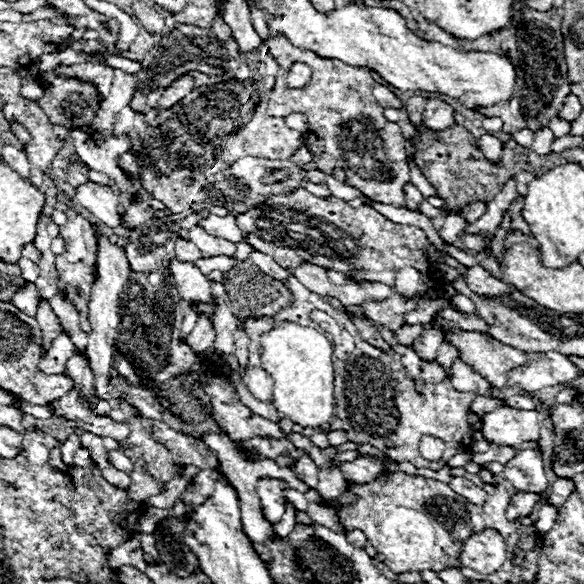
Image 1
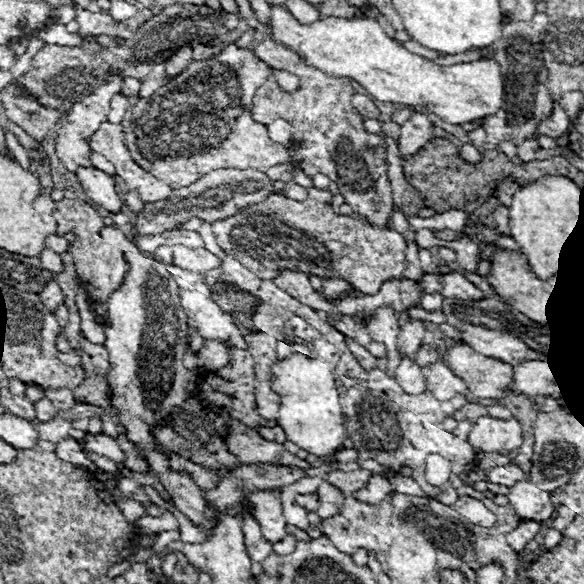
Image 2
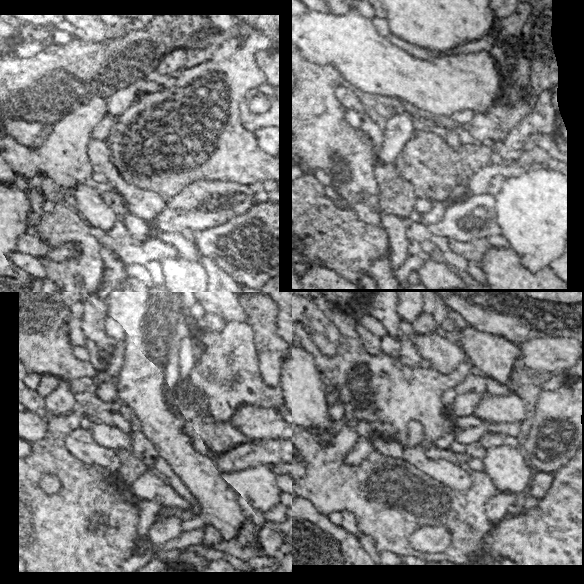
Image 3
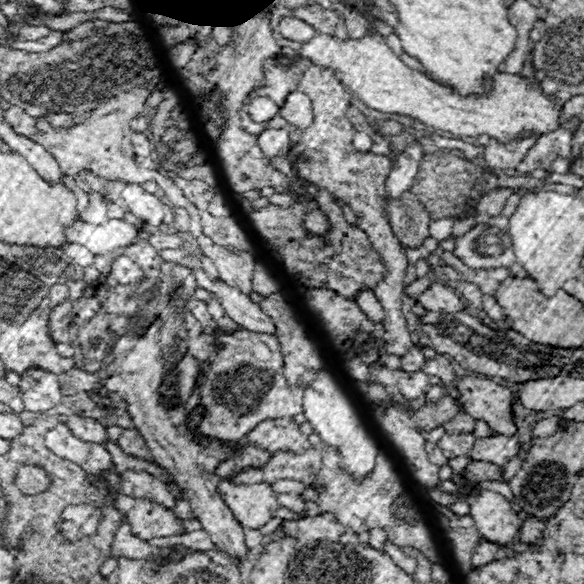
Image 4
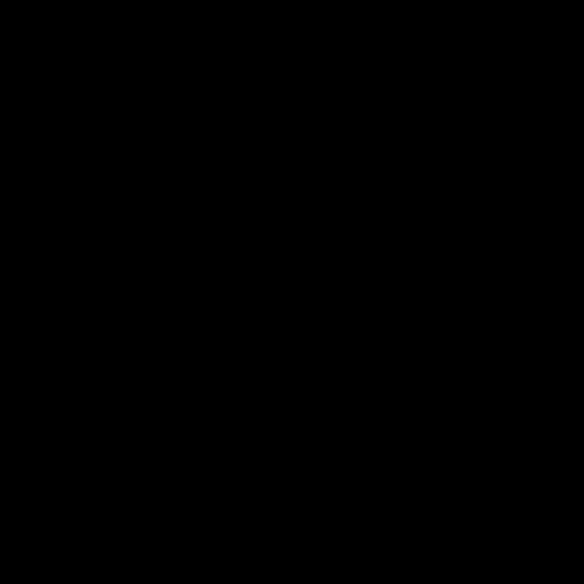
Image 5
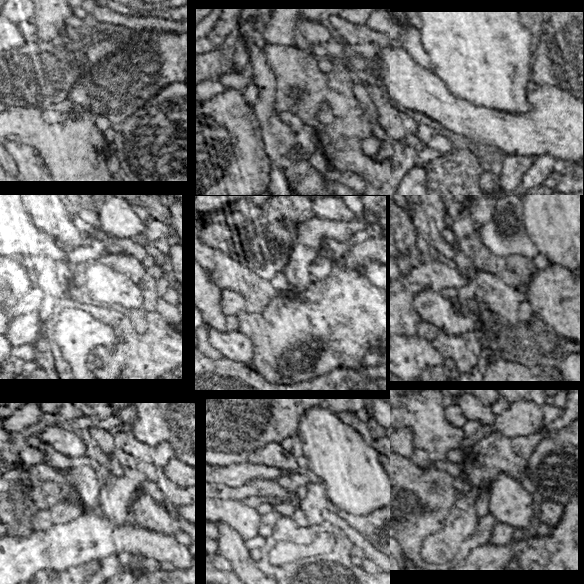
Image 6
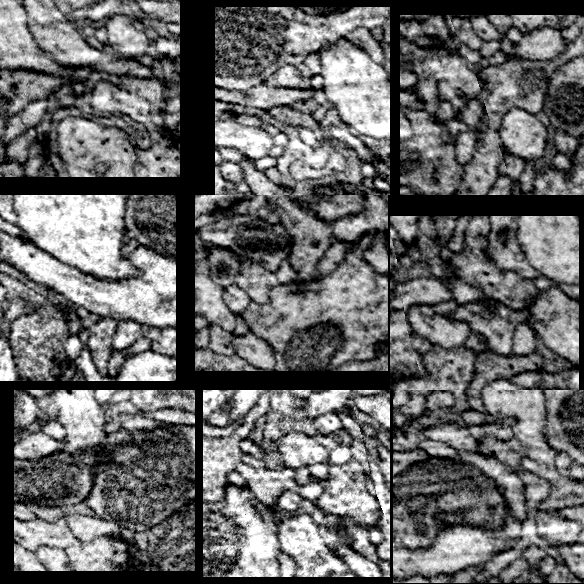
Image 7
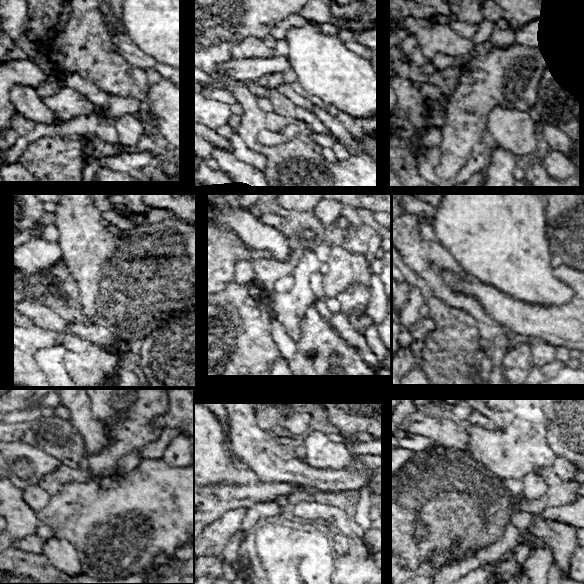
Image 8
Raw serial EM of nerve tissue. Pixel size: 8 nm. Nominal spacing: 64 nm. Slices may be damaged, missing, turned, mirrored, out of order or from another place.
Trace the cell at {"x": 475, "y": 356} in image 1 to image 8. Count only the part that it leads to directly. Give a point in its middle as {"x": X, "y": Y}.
{"x": 522, "y": 4}

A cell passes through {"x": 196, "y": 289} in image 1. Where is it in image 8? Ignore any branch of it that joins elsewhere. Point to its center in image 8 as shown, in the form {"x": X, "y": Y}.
{"x": 62, "y": 555}

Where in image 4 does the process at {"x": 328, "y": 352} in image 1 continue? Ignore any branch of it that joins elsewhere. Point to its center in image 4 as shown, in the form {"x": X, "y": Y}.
{"x": 331, "y": 401}

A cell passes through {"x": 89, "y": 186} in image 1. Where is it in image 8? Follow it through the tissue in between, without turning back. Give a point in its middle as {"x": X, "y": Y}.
{"x": 321, "y": 451}

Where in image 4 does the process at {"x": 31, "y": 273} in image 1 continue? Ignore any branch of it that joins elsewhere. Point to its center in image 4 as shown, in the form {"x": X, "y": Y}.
{"x": 77, "y": 252}

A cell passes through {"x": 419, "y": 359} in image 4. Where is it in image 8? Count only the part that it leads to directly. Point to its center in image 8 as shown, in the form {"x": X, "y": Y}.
{"x": 23, "y": 126}

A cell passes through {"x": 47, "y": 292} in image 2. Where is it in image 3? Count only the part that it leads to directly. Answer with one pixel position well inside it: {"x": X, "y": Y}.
{"x": 71, "y": 293}

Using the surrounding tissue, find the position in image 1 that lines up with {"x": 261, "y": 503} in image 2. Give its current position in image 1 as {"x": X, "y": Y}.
{"x": 256, "y": 481}

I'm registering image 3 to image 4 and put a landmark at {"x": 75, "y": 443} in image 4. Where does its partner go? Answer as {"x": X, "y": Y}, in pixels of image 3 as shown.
{"x": 92, "y": 447}

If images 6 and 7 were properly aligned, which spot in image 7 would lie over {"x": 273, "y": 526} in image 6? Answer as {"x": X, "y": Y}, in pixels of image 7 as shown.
{"x": 286, "y": 148}

